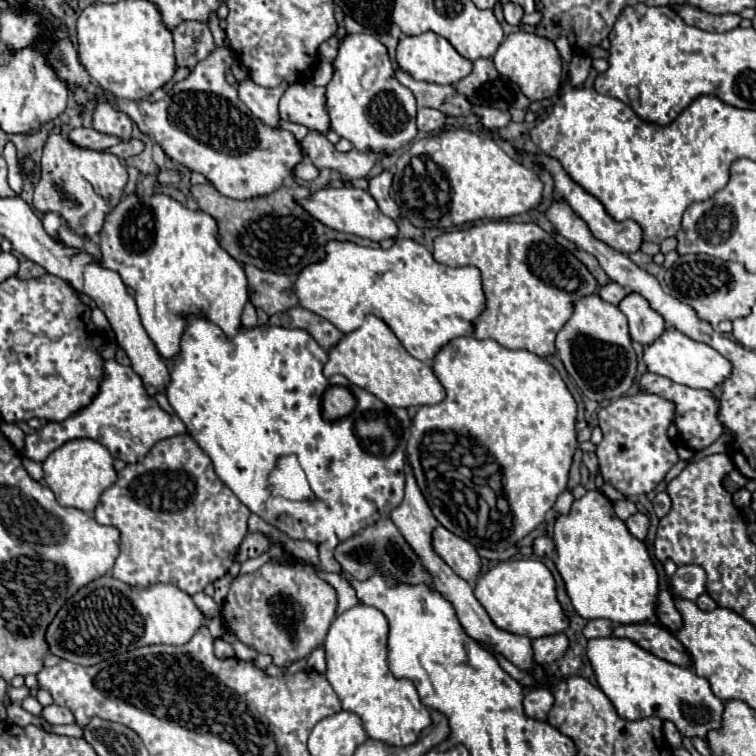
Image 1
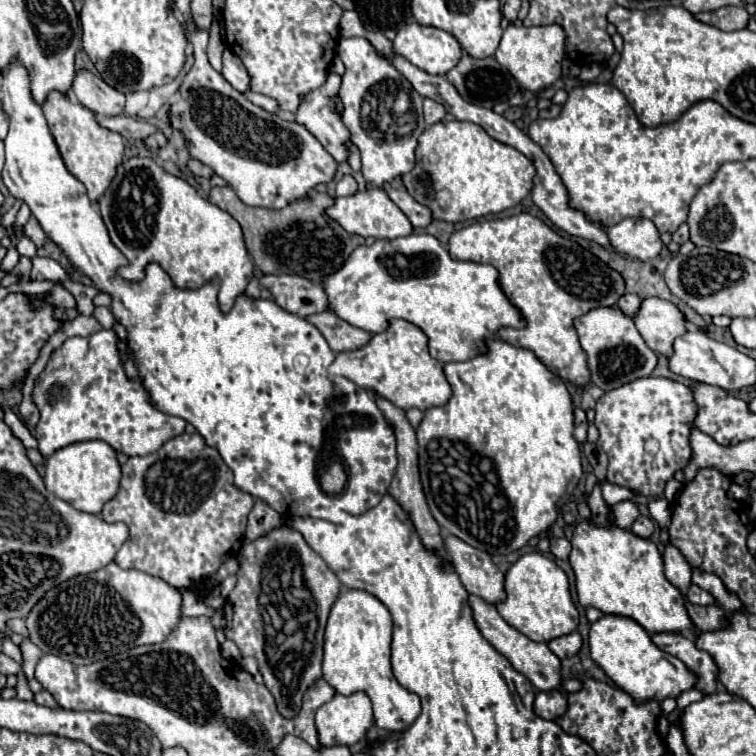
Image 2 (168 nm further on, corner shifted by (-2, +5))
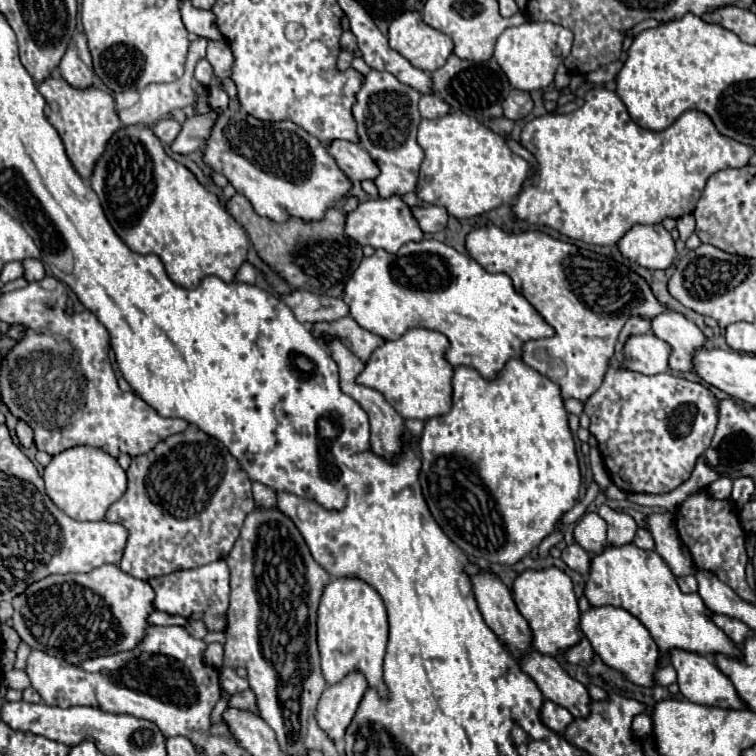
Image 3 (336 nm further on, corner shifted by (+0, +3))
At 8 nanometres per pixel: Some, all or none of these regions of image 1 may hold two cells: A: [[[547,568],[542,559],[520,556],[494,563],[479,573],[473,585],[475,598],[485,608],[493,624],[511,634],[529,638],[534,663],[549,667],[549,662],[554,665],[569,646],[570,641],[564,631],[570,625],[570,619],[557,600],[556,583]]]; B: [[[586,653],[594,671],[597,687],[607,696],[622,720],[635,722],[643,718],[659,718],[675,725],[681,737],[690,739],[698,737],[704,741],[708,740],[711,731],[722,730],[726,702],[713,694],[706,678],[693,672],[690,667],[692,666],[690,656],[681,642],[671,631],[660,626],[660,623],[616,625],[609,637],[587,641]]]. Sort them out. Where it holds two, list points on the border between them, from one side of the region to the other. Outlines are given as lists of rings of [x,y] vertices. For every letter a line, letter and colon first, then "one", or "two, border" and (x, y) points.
A: two, border (563, 633), (552, 633), (535, 637), (531, 640)
B: two, border (611, 635), (627, 637), (662, 659), (689, 667)

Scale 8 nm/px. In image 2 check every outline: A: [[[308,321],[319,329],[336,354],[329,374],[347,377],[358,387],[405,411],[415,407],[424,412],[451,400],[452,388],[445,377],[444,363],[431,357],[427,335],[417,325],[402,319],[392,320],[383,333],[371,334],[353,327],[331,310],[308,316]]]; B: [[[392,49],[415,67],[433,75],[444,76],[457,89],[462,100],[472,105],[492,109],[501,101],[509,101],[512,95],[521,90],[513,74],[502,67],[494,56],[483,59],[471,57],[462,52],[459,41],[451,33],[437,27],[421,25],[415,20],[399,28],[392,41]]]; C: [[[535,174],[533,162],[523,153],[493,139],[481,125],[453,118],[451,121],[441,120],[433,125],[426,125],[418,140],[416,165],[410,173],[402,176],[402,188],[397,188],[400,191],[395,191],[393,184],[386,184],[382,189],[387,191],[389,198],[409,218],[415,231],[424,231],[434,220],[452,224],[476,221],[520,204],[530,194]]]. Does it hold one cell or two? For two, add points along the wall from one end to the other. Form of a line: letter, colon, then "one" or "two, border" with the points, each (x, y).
A: two, border (373, 334), (362, 346), (336, 354)
B: two, border (462, 52), (457, 62), (443, 75)
C: two, border (402, 188), (417, 201), (424, 204), (431, 211), (434, 219)

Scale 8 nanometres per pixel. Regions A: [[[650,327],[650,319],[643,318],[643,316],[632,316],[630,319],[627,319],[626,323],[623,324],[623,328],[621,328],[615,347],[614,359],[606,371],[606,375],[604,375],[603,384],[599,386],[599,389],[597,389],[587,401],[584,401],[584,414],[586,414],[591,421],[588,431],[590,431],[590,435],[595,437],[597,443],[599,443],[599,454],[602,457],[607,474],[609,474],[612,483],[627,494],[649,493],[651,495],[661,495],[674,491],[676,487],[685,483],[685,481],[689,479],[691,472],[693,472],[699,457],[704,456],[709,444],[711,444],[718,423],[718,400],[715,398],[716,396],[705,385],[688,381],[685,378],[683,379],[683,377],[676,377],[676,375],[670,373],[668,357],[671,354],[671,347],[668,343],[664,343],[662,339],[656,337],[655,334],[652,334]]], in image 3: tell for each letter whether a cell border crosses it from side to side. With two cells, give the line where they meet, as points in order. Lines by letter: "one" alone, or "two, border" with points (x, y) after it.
A: two, border (650, 331), (633, 333), (623, 342), (620, 365), (624, 369), (649, 375), (669, 371)

